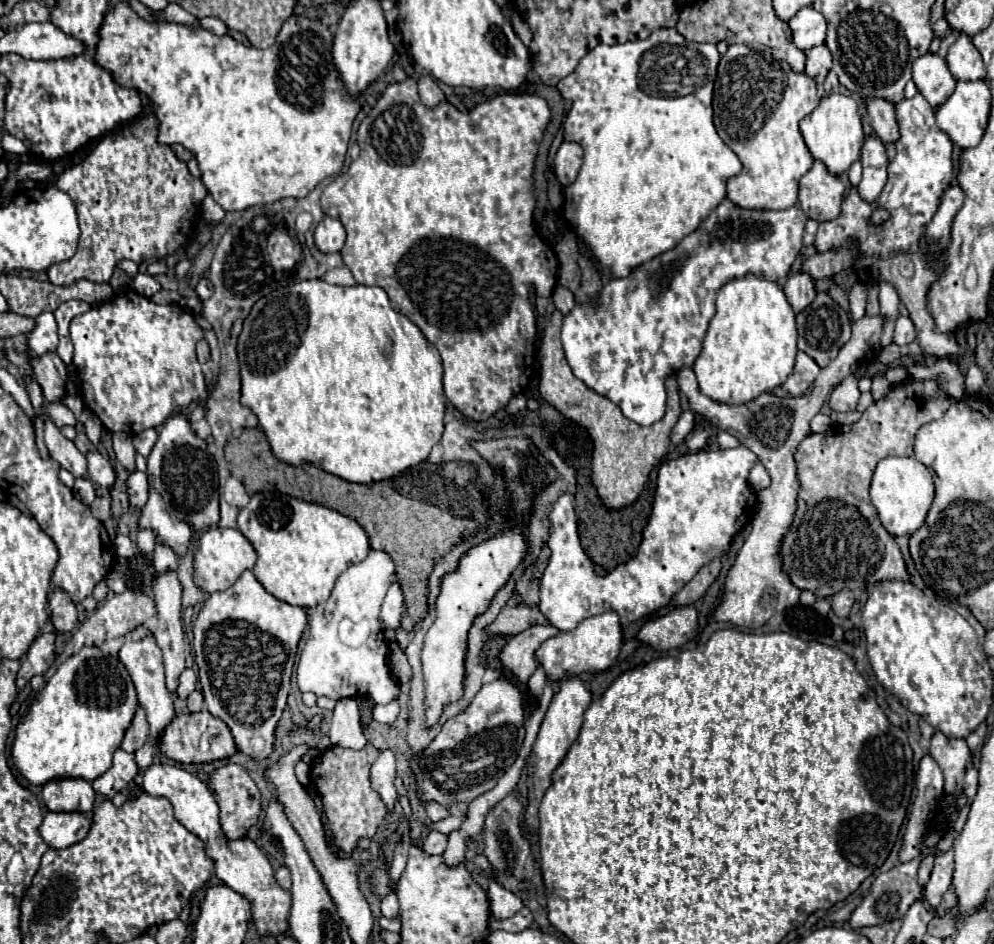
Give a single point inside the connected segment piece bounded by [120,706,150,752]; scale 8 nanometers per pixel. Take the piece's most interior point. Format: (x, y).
(137, 734)

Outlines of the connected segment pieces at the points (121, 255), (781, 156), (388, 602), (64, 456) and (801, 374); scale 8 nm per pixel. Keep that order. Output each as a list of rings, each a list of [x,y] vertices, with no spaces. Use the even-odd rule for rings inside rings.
[[[152,114],[146,118],[136,118],[130,124],[124,124],[122,128],[116,128],[104,136],[84,162],[66,168],[58,176],[54,184],[72,198],[78,212],[80,242],[76,254],[70,260],[56,262],[48,268],[48,278],[52,284],[68,286],[80,278],[86,278],[94,284],[110,282],[118,260],[128,258],[136,264],[142,264],[152,258],[164,258],[166,254],[182,248],[194,236],[200,204],[208,190],[200,178],[194,178],[188,172],[186,162],[180,162],[170,146],[156,142],[156,136],[158,120],[154,120]]]
[[[732,44],[718,64],[718,76],[714,82],[714,124],[718,136],[724,144],[740,158],[742,172],[732,176],[726,184],[728,198],[740,208],[748,210],[786,210],[798,200],[798,180],[812,168],[814,158],[804,144],[798,130],[798,122],[812,114],[818,106],[820,96],[816,92],[816,82],[806,74],[794,72],[786,62],[774,60],[770,52],[758,52],[744,44]]]
[[[392,584],[380,608],[380,626],[384,630],[398,630],[402,614],[404,614],[404,594],[400,584]]]
[[[46,420],[46,432],[44,432],[44,440],[48,446],[48,452],[54,460],[58,460],[58,464],[62,468],[66,468],[72,476],[76,478],[86,478],[88,476],[88,468],[86,468],[86,456],[74,446],[74,442],[66,440],[62,436],[62,432],[58,432],[58,426],[54,426],[50,420]]]
[[[798,352],[796,354],[796,366],[794,366],[794,372],[788,376],[788,380],[784,382],[784,390],[790,392],[792,396],[802,396],[810,390],[812,382],[816,380],[820,368],[818,364],[804,352]]]

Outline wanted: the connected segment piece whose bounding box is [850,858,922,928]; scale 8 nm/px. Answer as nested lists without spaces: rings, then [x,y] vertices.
[[[916,858],[912,862],[906,862],[902,866],[894,866],[892,870],[876,876],[876,880],[872,882],[870,894],[852,912],[850,926],[852,928],[864,928],[864,926],[876,926],[876,924],[884,924],[884,922],[890,922],[890,920],[896,920],[896,918],[904,918],[908,908],[922,898],[922,886],[916,880],[918,864],[920,864],[920,860]]]

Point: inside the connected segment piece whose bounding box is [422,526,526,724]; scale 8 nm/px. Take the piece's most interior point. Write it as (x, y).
(482, 572)

